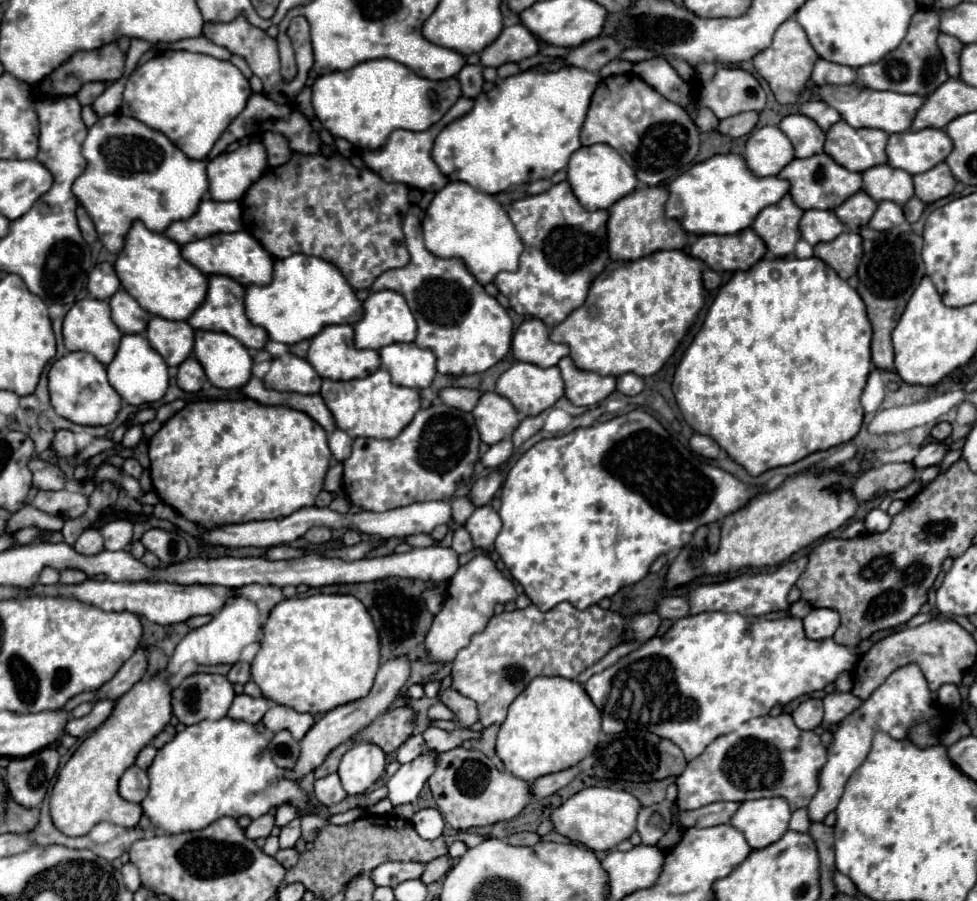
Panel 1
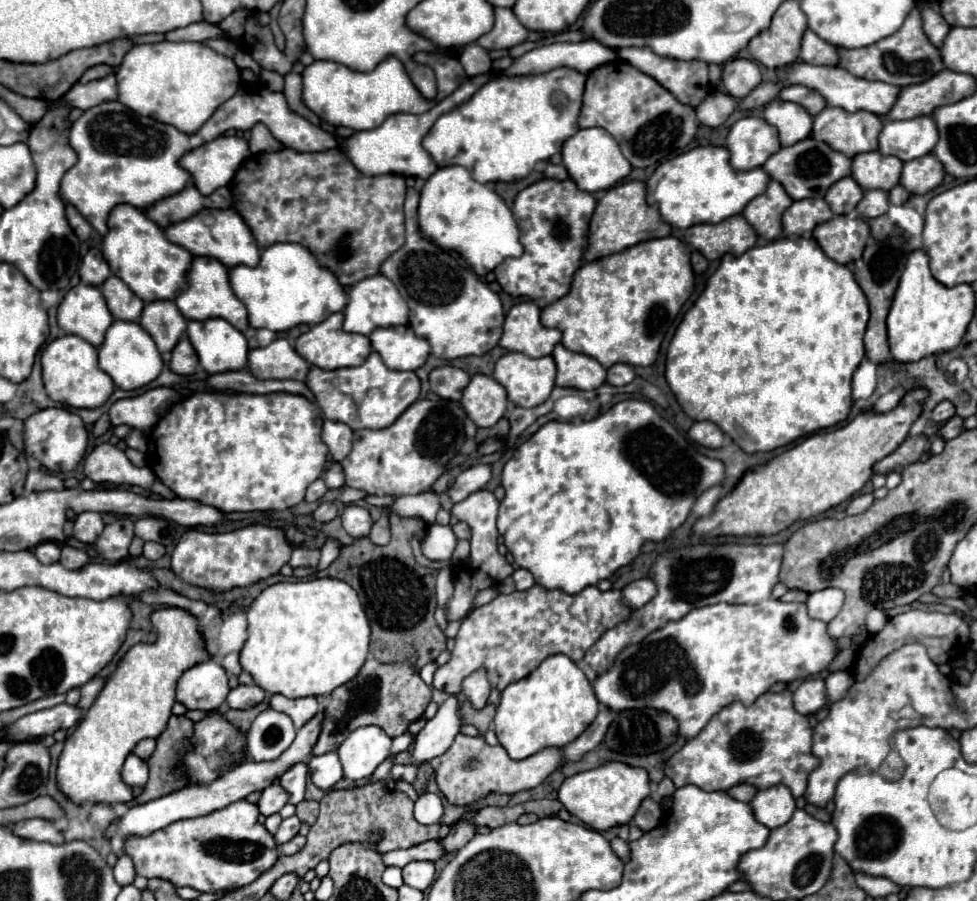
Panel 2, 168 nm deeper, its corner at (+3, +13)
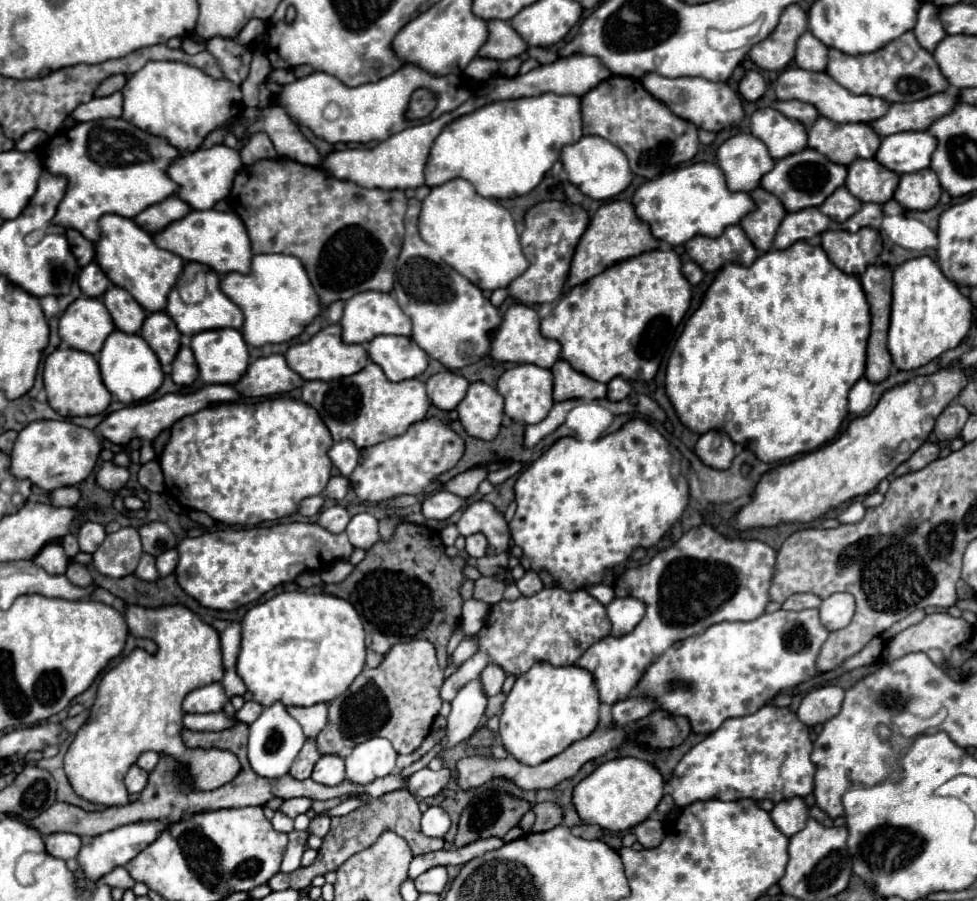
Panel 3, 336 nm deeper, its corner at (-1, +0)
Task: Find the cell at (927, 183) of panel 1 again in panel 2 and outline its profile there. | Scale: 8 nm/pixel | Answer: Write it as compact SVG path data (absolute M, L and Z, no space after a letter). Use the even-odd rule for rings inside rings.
M927 154L903 164L899 184L905 186L911 194L927 194L941 184L943 174L945 172L941 162L933 154Z

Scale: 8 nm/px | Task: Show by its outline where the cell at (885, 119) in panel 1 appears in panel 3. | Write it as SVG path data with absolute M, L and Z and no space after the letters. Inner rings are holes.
M799 67L785 69L779 75L775 93L777 93L777 101L799 99L805 103L813 103L823 117L833 119L835 123L871 123L873 119L881 119L881 115L885 115L885 111L889 109L887 101L881 97L853 95L845 87L841 87L833 77L829 77L827 73L813 73L813 71L805 71Z

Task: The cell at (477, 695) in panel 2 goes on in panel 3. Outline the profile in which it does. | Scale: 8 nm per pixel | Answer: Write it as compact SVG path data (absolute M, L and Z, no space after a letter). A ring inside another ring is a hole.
M489 665L485 667L485 671L481 673L481 683L483 683L483 691L487 697L493 697L501 691L501 685L505 681L505 673L501 667L497 665Z

